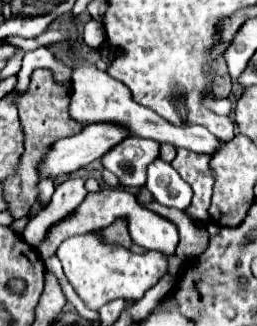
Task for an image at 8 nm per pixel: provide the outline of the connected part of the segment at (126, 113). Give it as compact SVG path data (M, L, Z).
M69 52L69 58L75 62L73 74L71 74L71 118L81 122L83 126L95 124L95 122L115 122L125 128L129 128L135 136L141 138L153 138L157 142L169 142L175 148L185 148L191 152L201 152L201 154L215 154L219 148L223 148L223 140L217 140L207 128L203 126L173 126L171 122L159 118L153 110L139 106L133 98L131 92L125 84L119 80L113 80L107 72L95 68L93 64L81 60L77 54Z

